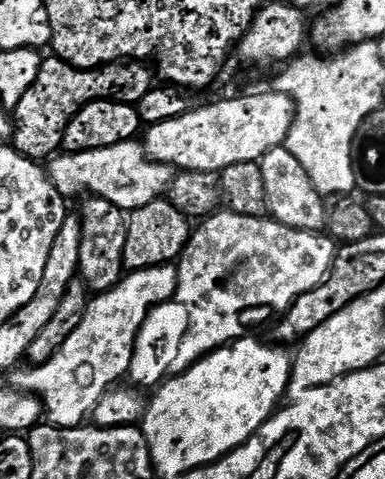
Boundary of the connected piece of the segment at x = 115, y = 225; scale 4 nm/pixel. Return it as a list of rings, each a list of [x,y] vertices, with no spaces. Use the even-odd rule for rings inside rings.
[[[89,195],[81,203],[79,277],[85,282],[86,290],[90,294],[100,295],[116,287],[127,273],[123,259],[123,247],[127,247],[127,227],[129,226],[127,213],[126,210],[115,207],[115,203],[102,197]]]

